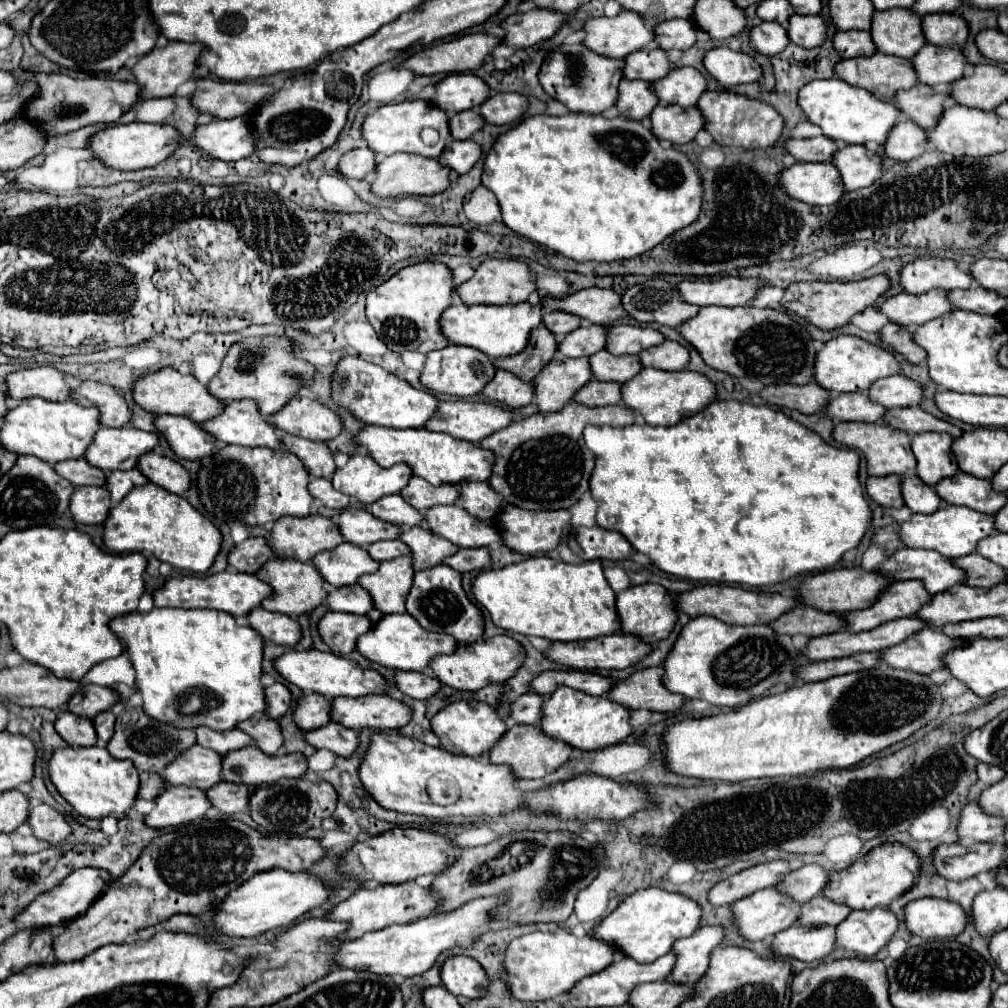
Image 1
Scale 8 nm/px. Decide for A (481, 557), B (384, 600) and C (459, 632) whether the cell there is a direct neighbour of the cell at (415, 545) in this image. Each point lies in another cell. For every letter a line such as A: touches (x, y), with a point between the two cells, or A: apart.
A: touches (451, 555)
B: touches (412, 564)
C: touches (429, 567)

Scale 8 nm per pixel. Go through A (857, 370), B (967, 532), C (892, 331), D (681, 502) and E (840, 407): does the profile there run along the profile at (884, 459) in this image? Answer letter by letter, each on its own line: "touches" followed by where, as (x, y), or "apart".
A: apart
B: apart
C: apart
D: touches (851, 448)
E: touches (860, 421)

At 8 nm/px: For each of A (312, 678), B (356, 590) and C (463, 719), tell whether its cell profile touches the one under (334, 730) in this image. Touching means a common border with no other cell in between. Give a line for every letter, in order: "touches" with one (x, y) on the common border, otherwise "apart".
A: apart
B: apart
C: apart

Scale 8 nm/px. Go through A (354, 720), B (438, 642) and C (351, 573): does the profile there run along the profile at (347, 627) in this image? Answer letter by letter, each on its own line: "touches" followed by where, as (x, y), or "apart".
A: apart
B: touches (362, 635)
C: apart

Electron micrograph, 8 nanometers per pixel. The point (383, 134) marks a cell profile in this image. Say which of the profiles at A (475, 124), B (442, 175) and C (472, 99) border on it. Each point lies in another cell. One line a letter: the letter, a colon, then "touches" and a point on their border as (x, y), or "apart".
A: touches (448, 128)
B: touches (410, 154)
C: touches (439, 108)

